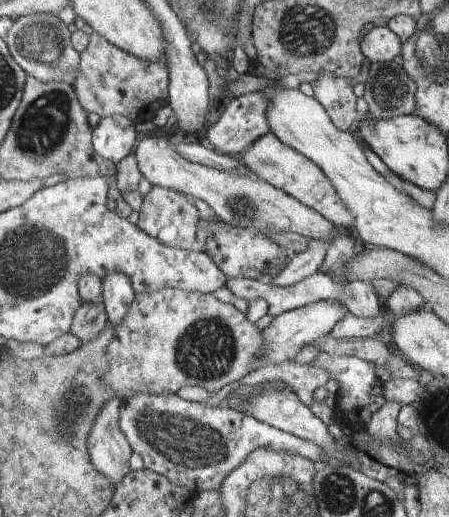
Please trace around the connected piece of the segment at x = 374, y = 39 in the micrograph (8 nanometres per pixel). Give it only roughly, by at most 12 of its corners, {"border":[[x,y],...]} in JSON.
{"border":[[389,25],[374,26],[362,41],[372,64],[403,52],[403,40]]}

